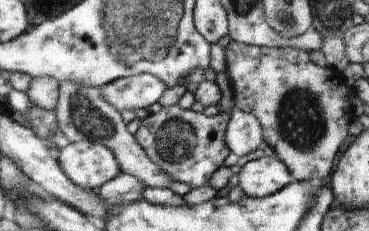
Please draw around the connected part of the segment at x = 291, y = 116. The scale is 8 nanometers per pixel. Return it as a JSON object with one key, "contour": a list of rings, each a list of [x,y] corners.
{"contour":[[[231,41],[224,52],[227,61],[225,72],[233,84],[236,107],[253,113],[259,119],[264,146],[275,150],[275,154],[287,165],[295,181],[325,179],[333,169],[337,153],[347,137],[347,127],[353,119],[349,87],[343,83],[341,73],[335,68],[321,69],[313,65],[309,61],[309,52],[291,47],[277,49]]]}

